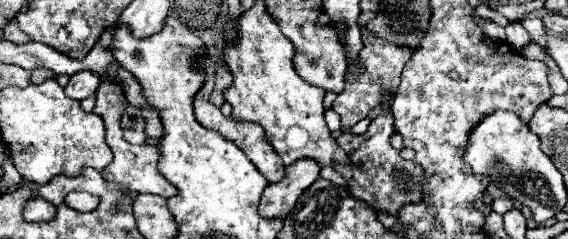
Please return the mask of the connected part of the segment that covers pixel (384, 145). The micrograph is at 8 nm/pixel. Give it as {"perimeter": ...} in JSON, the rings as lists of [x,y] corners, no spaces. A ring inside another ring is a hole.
{"perimeter":[[[377,116],[369,130],[361,136],[357,134],[341,134],[337,138],[337,144],[345,150],[351,164],[333,164],[333,168],[347,180],[351,196],[371,204],[375,210],[385,210],[391,216],[397,216],[399,210],[407,204],[419,204],[417,200],[423,200],[423,186],[425,172],[415,164],[413,160],[403,160],[399,150],[391,146],[391,134],[393,128],[393,116]]]}

